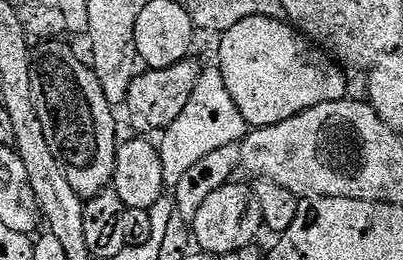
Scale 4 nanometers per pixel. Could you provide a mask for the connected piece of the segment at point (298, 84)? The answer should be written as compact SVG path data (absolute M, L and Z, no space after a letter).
M254 16L222 33L217 67L252 129L285 122L313 106L348 99L344 69L286 19Z

